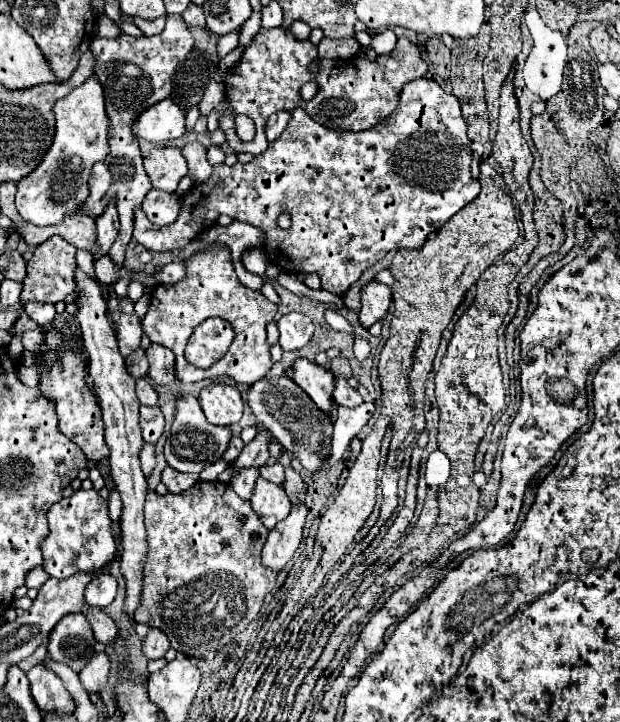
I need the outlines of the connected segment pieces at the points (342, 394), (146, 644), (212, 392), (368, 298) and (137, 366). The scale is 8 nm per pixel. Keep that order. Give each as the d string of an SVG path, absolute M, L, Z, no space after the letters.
M339 376L339 378L335 380L333 398L335 398L335 402L337 402L339 406L349 406L349 408L359 406L359 404L363 402L361 394L359 394L357 390L353 390L353 388L349 386L349 382L347 382L343 376Z
M151 628L149 634L143 638L143 654L147 658L163 658L169 650L169 640L165 636L165 632Z
M211 382L205 386L199 394L199 404L211 424L229 426L233 422L241 420L243 414L243 398L237 388L225 384L225 382Z
M377 280L367 282L367 286L361 290L361 310L359 310L361 326L369 328L377 320L381 320L389 310L389 304L391 304L391 288Z
M138 348L126 359L127 370L133 378L137 379L147 374L149 363L142 348Z

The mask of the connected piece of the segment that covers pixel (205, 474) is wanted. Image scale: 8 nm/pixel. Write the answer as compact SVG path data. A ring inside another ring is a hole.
M222 458L221 460L217 460L217 462L213 462L213 464L209 464L209 466L199 474L200 480L205 482L217 480L218 476L227 469L228 465ZM221 462L223 462L223 465Z

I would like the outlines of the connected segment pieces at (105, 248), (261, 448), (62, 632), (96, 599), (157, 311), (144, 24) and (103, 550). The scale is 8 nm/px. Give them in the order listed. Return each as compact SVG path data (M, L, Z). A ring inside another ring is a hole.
M113 204L95 220L97 224L97 252L93 254L93 262L97 262L101 256L109 254L109 248L113 246L117 232L119 232L119 218Z
M265 428L259 430L257 436L249 444L245 444L243 452L233 462L235 472L239 472L243 468L251 468L251 466L257 466L257 468L263 466L269 460L269 444L271 444L271 440L273 440L273 436L269 432L265 432Z
M83 614L65 616L49 636L49 658L67 664L71 670L81 672L81 668L91 660L93 652L93 630Z
M103 572L97 574L85 588L85 600L89 606L97 606L97 608L105 608L113 602L117 592L117 582L111 574Z
M221 248L219 252L199 252L191 256L185 262L185 266L187 266L185 280L169 286L155 286L151 294L149 310L141 322L143 332L149 336L151 342L157 342L173 350L175 376L181 382L199 382L199 380L221 378L221 376L229 376L245 384L253 384L261 380L273 366L265 326L273 320L277 306L269 302L259 290L251 290L239 282L227 248ZM211 316L225 318L233 326L235 338L233 344L229 346L229 352L217 364L213 364L207 370L199 370L185 360L183 350L193 328Z
M121 12L121 20L123 20L123 22L129 22L129 24L135 24L135 26L145 34L145 36L159 34L159 32L163 30L163 26L165 26L165 16L147 22L147 20L141 20L141 18L135 18L135 16L125 16L125 14Z
M77 490L73 496L63 498L53 504L47 512L49 536L41 542L43 552L43 570L57 580L65 580L77 572L97 574L101 572L115 556L117 544L111 528L107 502L99 496L97 490Z

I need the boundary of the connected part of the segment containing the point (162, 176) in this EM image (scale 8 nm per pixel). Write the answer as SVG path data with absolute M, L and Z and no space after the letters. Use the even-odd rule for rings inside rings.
M155 146L143 162L151 184L165 192L175 192L179 180L187 174L185 156L177 146Z

